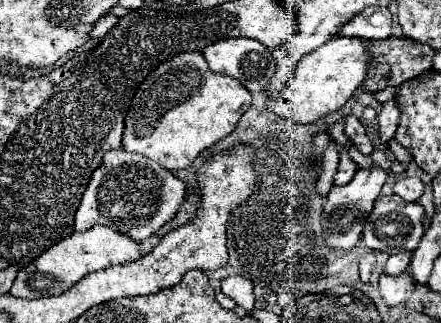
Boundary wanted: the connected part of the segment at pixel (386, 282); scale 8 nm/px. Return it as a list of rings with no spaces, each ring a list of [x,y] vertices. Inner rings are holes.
[[[408,270],[398,274],[398,276],[380,276],[380,294],[384,296],[384,302],[388,306],[396,306],[396,304],[404,304],[406,300],[410,300],[416,284],[414,280],[410,278]]]

